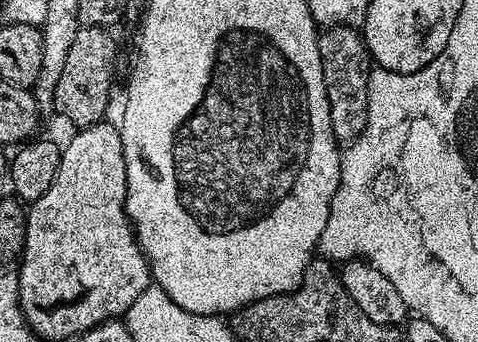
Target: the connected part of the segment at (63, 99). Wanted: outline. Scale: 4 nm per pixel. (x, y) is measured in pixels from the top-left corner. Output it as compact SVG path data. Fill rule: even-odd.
M80 25L77 37L69 48L65 72L57 80L54 113L82 128L104 121L108 117L107 101L111 98L111 81L115 78L115 38L106 26Z

